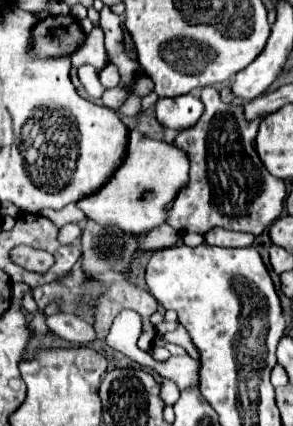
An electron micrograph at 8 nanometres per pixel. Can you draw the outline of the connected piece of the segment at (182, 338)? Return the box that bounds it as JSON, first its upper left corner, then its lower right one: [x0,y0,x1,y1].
[163,324,199,358]

